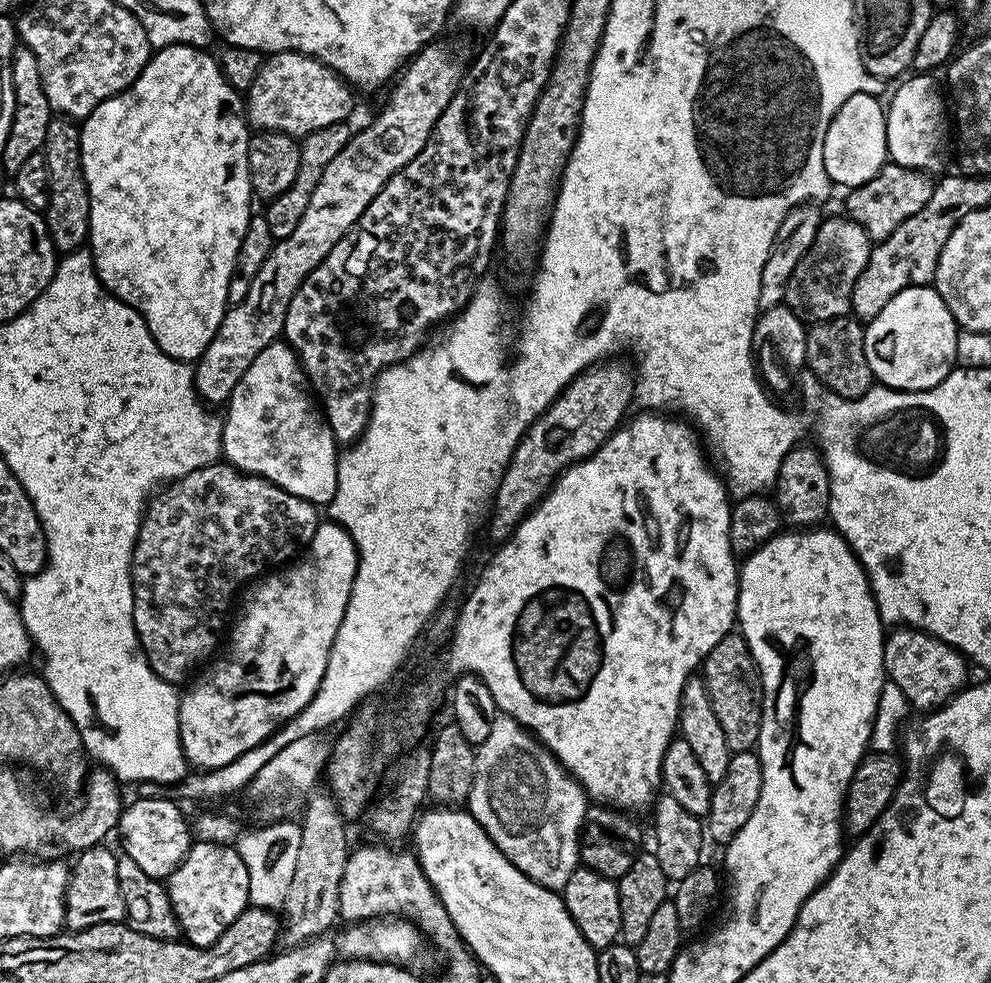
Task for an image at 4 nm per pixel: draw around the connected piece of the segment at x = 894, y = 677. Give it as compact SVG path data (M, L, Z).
M896 626L885 635L884 670L887 679L894 686L898 686L898 690L902 690L902 694L906 694L908 703L913 709L935 710L943 708L953 696L958 695L965 687L966 681L964 679L968 676L967 667L969 668L969 665L961 653L950 647L946 642L934 638L929 632L920 632L916 628L907 626Z

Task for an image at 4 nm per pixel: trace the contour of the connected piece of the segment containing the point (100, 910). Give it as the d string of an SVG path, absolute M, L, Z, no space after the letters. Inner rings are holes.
M95 844L93 848L75 857L68 877L68 889L64 895L64 923L73 932L81 932L90 926L115 924L124 920L124 903L118 886L118 856L108 846Z

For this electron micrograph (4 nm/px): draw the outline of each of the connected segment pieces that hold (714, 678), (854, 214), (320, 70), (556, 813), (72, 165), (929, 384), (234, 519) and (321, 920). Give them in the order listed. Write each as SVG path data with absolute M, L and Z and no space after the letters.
M739 631L726 633L722 642L708 652L702 665L702 679L710 694L710 706L714 706L714 714L726 734L726 746L730 746L732 753L753 751L760 742L764 705L760 671L750 654L750 646Z
M887 162L868 182L847 193L846 215L849 220L864 227L869 240L879 242L890 238L890 234L894 234L894 230L898 230L898 226L906 222L906 218L914 218L914 214L918 214L918 210L922 210L922 206L930 202L933 187L934 180L929 173Z
M273 52L261 63L258 74L254 78L250 90L246 93L246 119L256 132L285 132L291 136L303 138L309 136L314 130L322 130L322 126L345 123L349 119L348 115L352 112L352 95L354 95L353 89L343 78L320 60L316 60L312 56L304 56L301 52Z
M497 714L494 718L494 726L490 729L490 734L486 737L486 742L482 742L476 748L474 786L468 795L466 808L467 811L471 812L472 817L480 823L482 830L486 830L486 834L494 842L494 846L498 846L498 850L502 850L504 857L514 866L518 866L518 870L522 870L522 874L526 874L534 882L542 885L542 887L562 890L566 886L566 882L570 882L570 874L574 874L574 870L580 864L580 830L584 827L584 815L587 814L589 807L590 801L584 794L584 787L560 765L560 761L556 759L556 755L546 745L541 744L532 735L531 731L525 728L523 724L517 722L513 716Z
M53 115L50 126L46 126L46 142L42 151L46 166L50 166L50 202L42 215L57 253L73 252L89 243L90 230L90 194L86 174L82 170L80 124L69 117Z
M935 287L907 288L894 294L894 298L886 302L886 307L873 320L867 321L864 329L866 362L870 362L873 377L885 388L895 388L897 392L928 392L952 373L956 364L957 331L956 319L936 293Z
M217 462L210 466L202 466L202 470L194 470L182 478L163 485L147 501L144 514L140 517L140 529L136 535L135 546L132 551L132 596L134 598L132 617L136 627L136 637L140 640L140 647L144 649L144 656L148 660L149 666L154 670L154 674L158 674L173 686L179 685L179 680L186 679L188 675L191 677L213 655L211 652L219 644L221 647L222 637L226 632L224 619L228 616L228 607L231 606L232 599L236 596L236 591L238 591L238 596L238 593L245 585L257 579L261 574L267 573L277 566L283 566L289 563L297 554L303 553L304 549L307 548L314 538L314 530L318 523L316 512L318 512L317 505L311 504L310 501L298 498L294 494L274 486L269 480L263 480L260 476L247 475L227 462Z
M318 791L307 793L304 817L298 820L302 829L302 846L298 846L298 863L294 865L294 878L290 890L286 890L282 909L282 940L288 946L307 944L309 940L325 935L328 927L340 916L338 890L350 855L348 832L344 829L346 818L331 791Z

